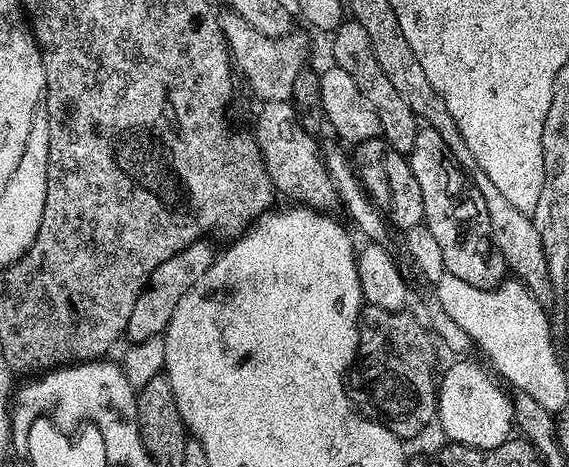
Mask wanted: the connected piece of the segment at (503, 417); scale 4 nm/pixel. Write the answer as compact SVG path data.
M453 363L446 369L445 376L440 376L435 419L438 424L441 422L441 431L448 442L486 451L503 445L514 434L510 396L505 396L506 388L486 371L477 363Z

